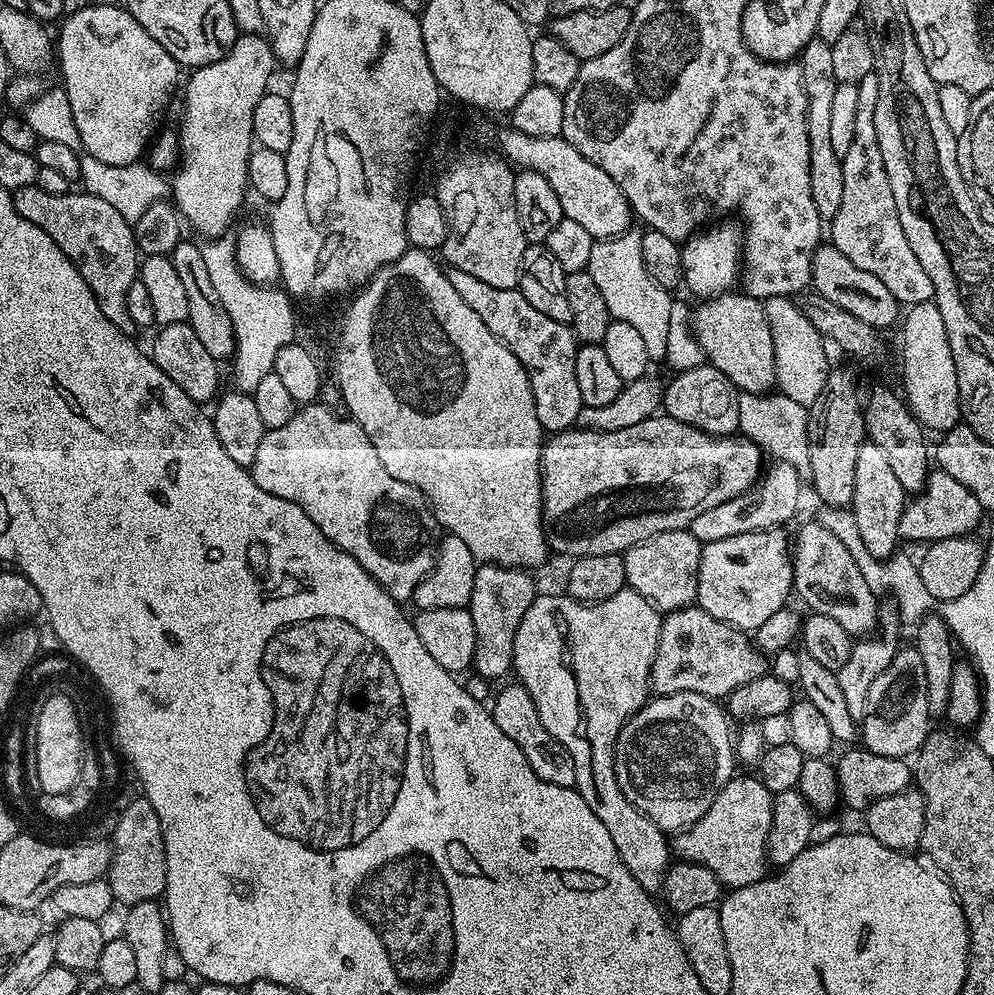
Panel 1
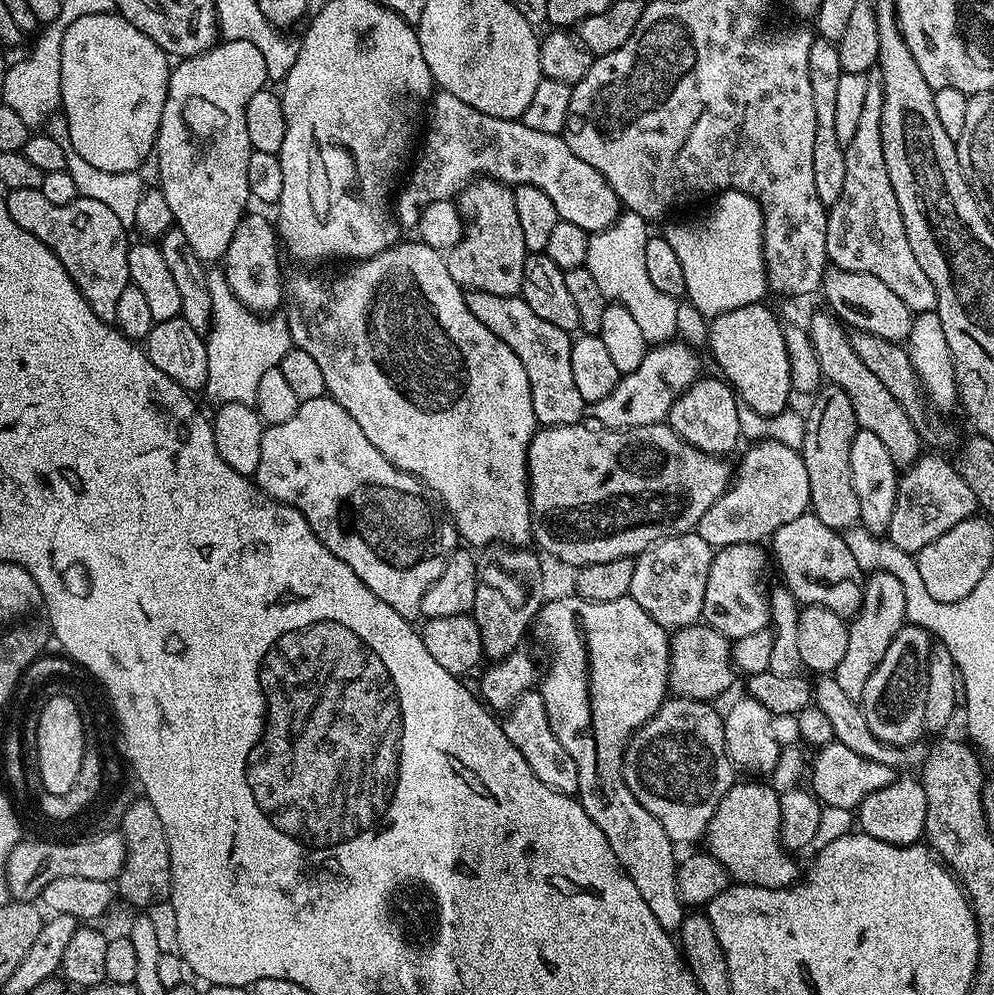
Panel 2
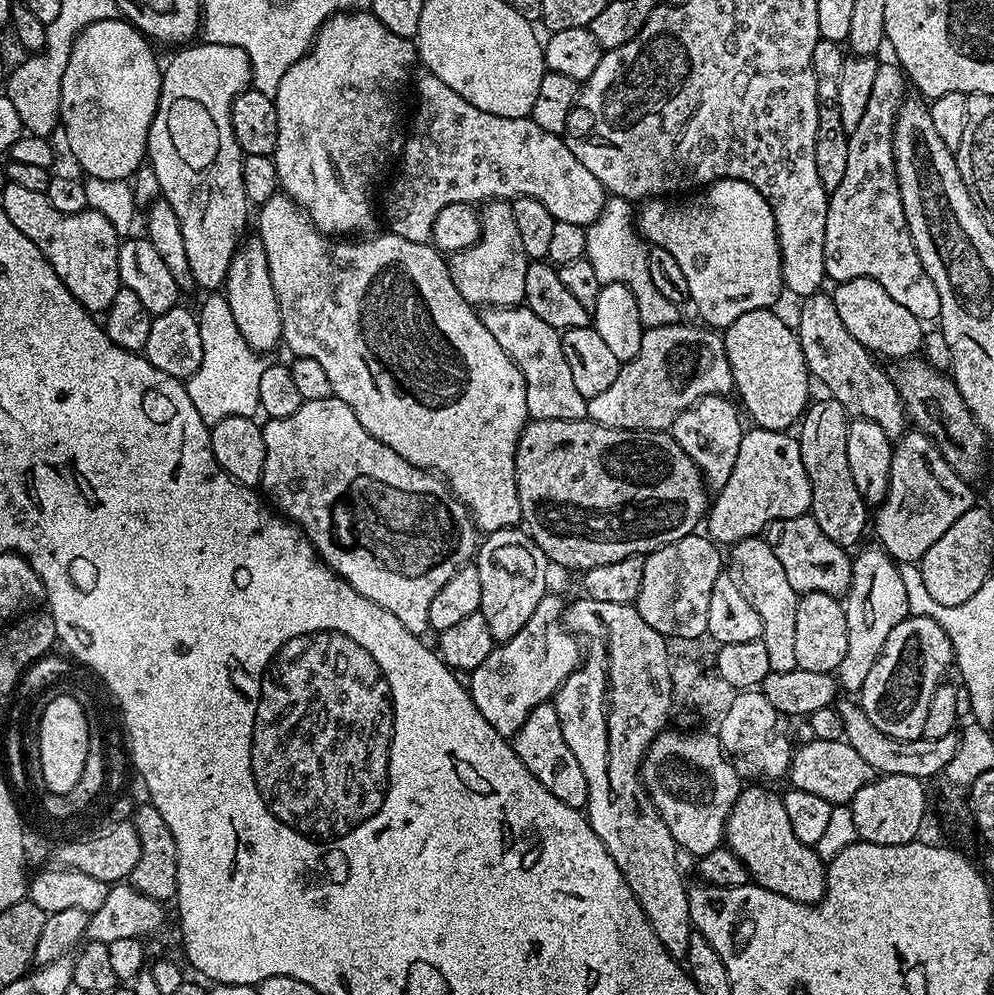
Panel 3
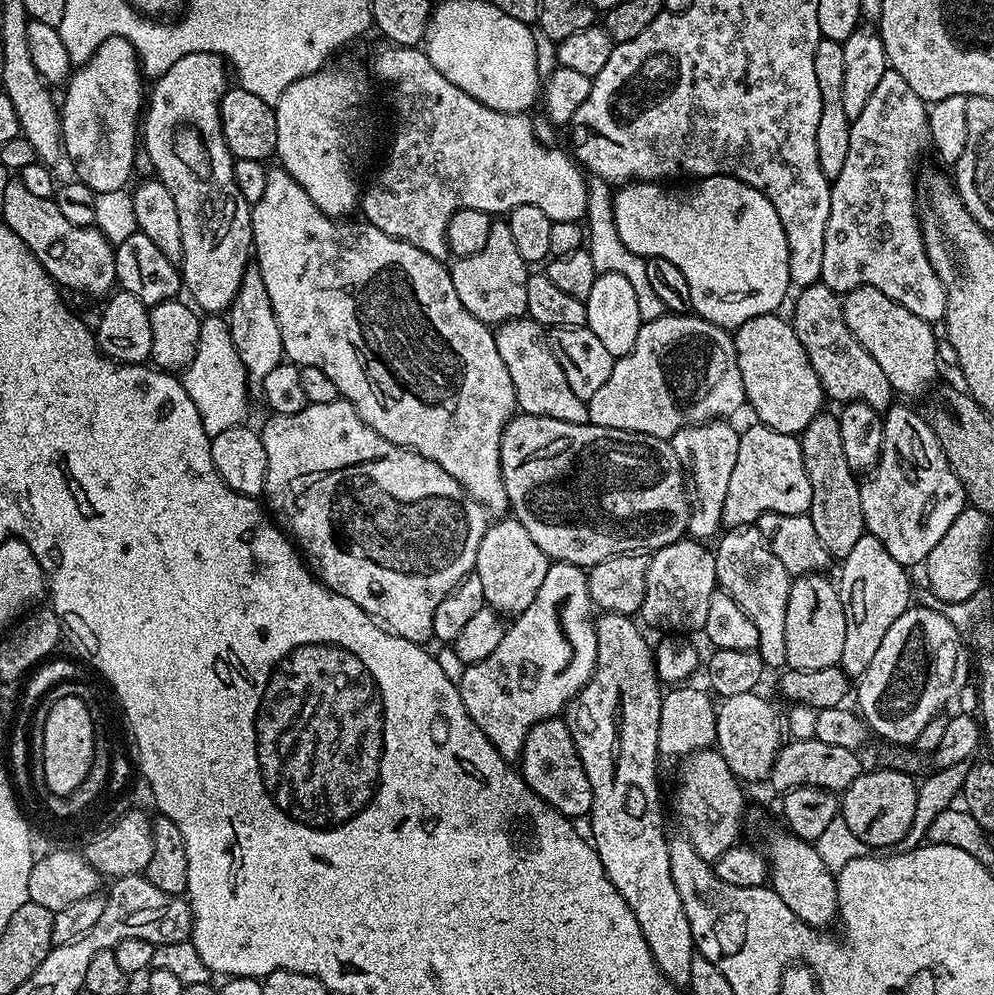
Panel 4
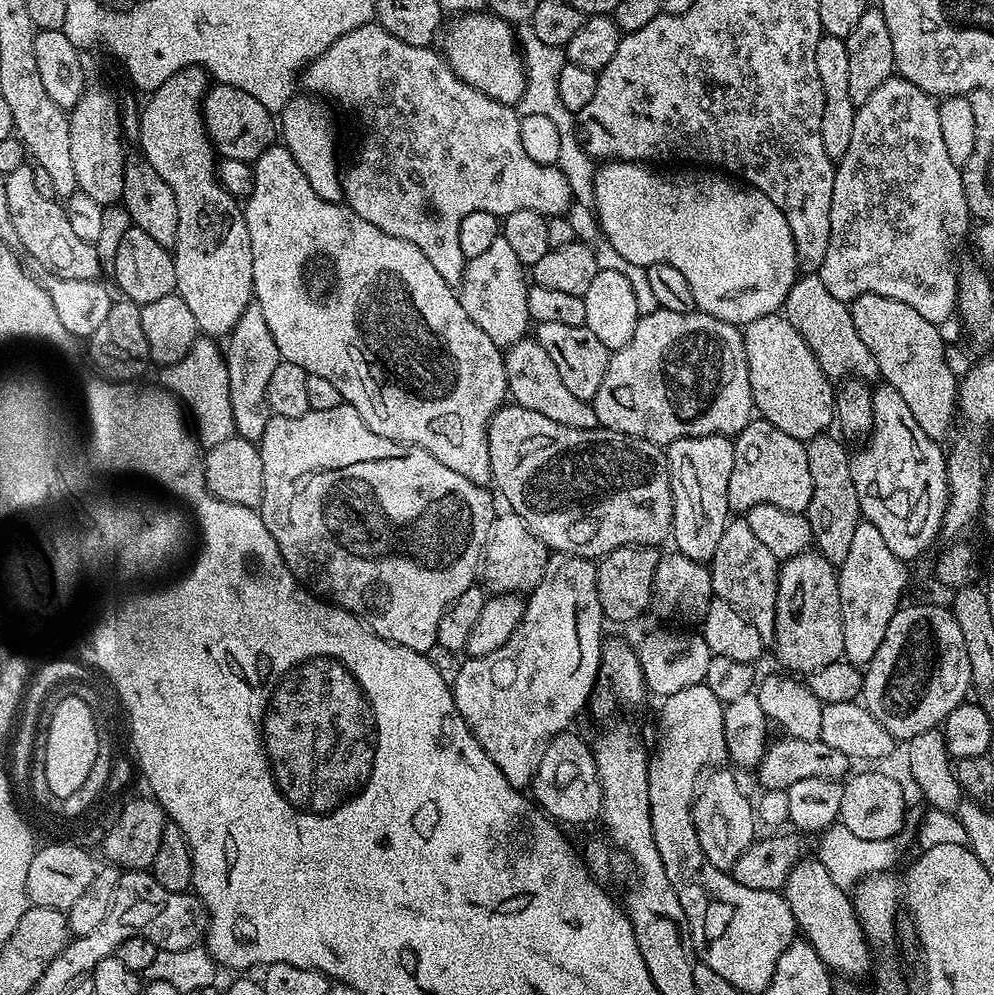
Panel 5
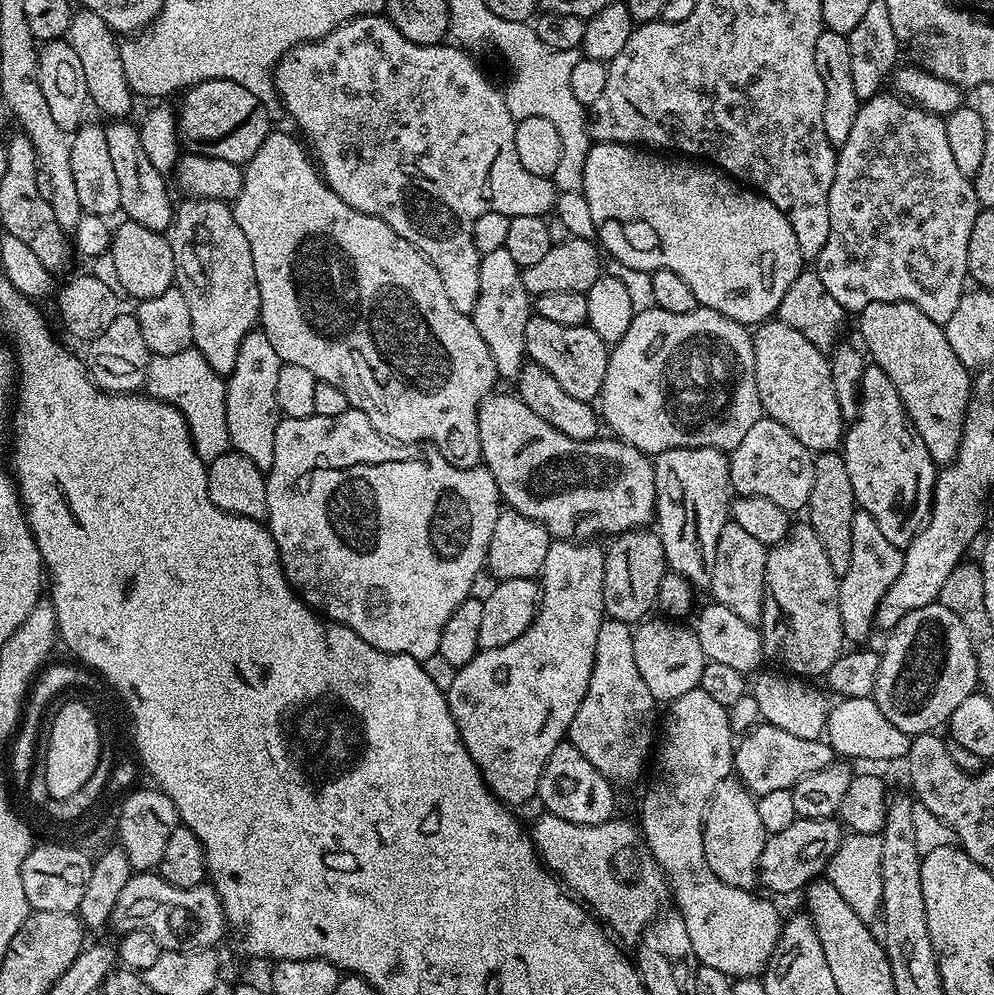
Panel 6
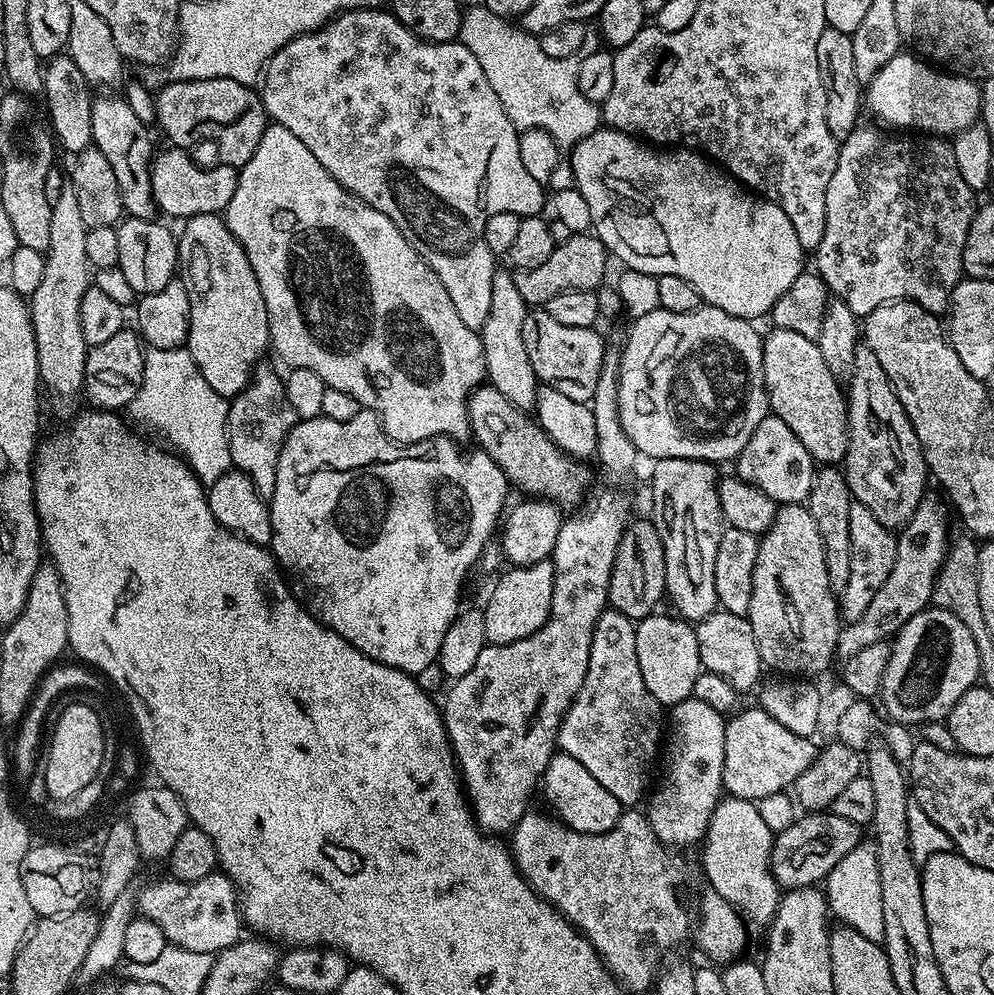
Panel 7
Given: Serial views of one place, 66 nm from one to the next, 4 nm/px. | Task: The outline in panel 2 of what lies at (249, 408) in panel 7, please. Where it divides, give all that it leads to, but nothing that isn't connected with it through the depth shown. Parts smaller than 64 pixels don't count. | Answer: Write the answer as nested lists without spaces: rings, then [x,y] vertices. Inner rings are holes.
[[[245,211],[244,216],[234,226],[234,238],[230,238],[230,246],[222,261],[222,271],[230,290],[252,312],[272,314],[281,307],[285,299],[285,279],[280,278],[280,254],[278,248],[278,232],[260,212]]]

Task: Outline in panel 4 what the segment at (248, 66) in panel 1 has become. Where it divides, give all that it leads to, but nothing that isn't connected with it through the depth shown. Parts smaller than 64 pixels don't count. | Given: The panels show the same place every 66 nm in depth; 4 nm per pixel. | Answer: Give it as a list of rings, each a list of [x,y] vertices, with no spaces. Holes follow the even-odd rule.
[[[186,54],[186,58],[178,58],[166,74],[155,77],[153,84],[156,85],[153,88],[151,85],[142,116],[142,148],[150,154],[155,179],[161,180],[174,197],[178,223],[182,225],[182,258],[178,262],[182,284],[192,295],[191,303],[204,314],[224,314],[232,307],[254,252],[252,210],[236,185],[234,157],[226,146],[220,121],[220,99],[230,84],[227,75],[226,62],[218,54]]]

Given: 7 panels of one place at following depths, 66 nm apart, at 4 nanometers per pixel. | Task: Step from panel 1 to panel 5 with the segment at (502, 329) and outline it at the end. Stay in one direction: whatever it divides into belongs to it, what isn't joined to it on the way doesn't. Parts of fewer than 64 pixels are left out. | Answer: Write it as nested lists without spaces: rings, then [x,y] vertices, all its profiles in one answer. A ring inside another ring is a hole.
[[[525,338],[513,344],[511,348],[504,352],[504,365],[508,375],[508,394],[515,403],[520,404],[526,410],[535,410],[537,414],[543,414],[544,417],[550,418],[553,422],[562,422],[562,426],[574,426],[578,430],[597,427],[596,415],[589,401],[582,398],[574,398],[571,392],[558,374],[550,354],[546,354],[541,344],[534,338]]]

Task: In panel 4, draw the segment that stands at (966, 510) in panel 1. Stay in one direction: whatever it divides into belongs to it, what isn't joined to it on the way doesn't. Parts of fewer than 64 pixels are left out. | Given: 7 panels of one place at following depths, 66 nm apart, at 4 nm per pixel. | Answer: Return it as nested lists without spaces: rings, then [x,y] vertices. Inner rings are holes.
[[[904,402],[893,403],[892,407],[883,413],[884,445],[880,461],[860,486],[862,514],[867,535],[878,538],[878,542],[882,542],[886,550],[890,550],[894,562],[905,566],[913,566],[912,564],[920,566],[954,524],[954,520],[962,514],[966,507],[966,497],[962,482],[958,474],[954,474],[927,419],[921,413],[919,416],[914,409],[900,403]]]

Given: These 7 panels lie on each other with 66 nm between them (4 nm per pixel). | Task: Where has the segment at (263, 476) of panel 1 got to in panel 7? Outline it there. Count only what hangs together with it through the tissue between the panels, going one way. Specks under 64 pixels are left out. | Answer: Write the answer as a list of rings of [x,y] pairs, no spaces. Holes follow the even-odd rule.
[[[362,410],[354,414],[350,422],[334,422],[321,415],[312,420],[300,420],[290,430],[278,458],[278,478],[274,478],[274,494],[270,501],[270,551],[280,565],[289,588],[311,616],[315,616],[325,628],[346,638],[350,646],[354,646],[372,660],[377,660],[379,664],[401,668],[409,674],[421,674],[431,664],[433,667],[437,663],[442,638],[446,638],[446,630],[452,625],[452,620],[461,607],[460,591],[464,588],[464,579],[489,547],[488,539],[491,538],[492,531],[493,536],[497,531],[498,521],[506,508],[504,499],[510,493],[507,478],[494,462],[494,458],[490,458],[490,454],[479,450],[463,452],[460,448],[463,447],[451,436],[431,436],[429,440],[419,440],[416,444],[397,444],[395,440],[389,440],[376,413]]]

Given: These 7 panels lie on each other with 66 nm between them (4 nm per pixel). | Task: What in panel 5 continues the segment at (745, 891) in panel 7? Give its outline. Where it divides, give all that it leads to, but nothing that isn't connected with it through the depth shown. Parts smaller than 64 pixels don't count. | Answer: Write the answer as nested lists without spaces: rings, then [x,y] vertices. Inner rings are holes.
[[[713,771],[699,785],[696,799],[692,802],[692,817],[702,854],[710,858],[714,867],[730,870],[741,854],[757,839],[758,819],[753,801],[748,801],[748,796],[740,789],[735,774],[724,771]]]

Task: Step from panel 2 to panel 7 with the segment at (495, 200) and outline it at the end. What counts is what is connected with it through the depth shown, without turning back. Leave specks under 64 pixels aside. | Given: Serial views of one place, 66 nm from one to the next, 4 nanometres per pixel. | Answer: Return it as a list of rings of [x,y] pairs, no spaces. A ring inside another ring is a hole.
[[[496,270],[490,286],[490,312],[486,314],[484,325],[478,329],[486,358],[486,380],[494,390],[498,390],[498,394],[502,394],[502,398],[525,410],[535,409],[538,387],[534,366],[530,366],[530,354],[526,354],[526,346],[522,342],[522,322],[526,322],[529,311],[529,304],[522,294],[518,294],[518,286],[514,286],[512,272]]]

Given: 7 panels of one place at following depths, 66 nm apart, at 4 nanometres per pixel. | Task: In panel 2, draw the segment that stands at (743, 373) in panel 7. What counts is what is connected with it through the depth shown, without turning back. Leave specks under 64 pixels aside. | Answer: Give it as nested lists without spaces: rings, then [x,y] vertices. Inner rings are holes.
[[[676,343],[649,347],[642,364],[633,373],[621,375],[614,390],[590,406],[591,419],[602,428],[637,428],[667,421],[670,406],[702,376],[699,354],[688,344]]]

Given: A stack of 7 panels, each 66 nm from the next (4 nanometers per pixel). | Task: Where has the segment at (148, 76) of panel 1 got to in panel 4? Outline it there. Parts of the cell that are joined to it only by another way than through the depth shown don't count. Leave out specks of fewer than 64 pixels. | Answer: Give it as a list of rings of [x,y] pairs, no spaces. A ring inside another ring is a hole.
[[[109,36],[93,50],[89,60],[83,61],[71,73],[63,89],[64,104],[62,100],[59,110],[60,135],[64,137],[64,156],[72,159],[72,164],[76,167],[75,179],[90,186],[90,190],[94,193],[127,189],[128,179],[133,179],[132,168],[138,149],[138,121],[146,104],[146,84],[144,88],[143,82],[145,83],[134,46],[130,46],[130,42],[126,42],[120,36]]]

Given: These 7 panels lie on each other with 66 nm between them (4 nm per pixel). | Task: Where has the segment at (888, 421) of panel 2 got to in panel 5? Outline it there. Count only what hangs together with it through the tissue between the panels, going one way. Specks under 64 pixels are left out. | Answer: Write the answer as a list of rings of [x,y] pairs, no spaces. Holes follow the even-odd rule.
[[[818,274],[801,275],[794,282],[790,294],[786,294],[782,309],[784,319],[802,334],[806,346],[818,358],[818,366],[833,382],[843,382],[849,378],[859,378],[872,382],[880,376],[880,368],[874,362],[874,354],[866,350],[862,338],[858,338],[858,330],[854,330],[854,318],[851,307],[845,301],[834,298],[826,286],[822,286],[822,278]]]

